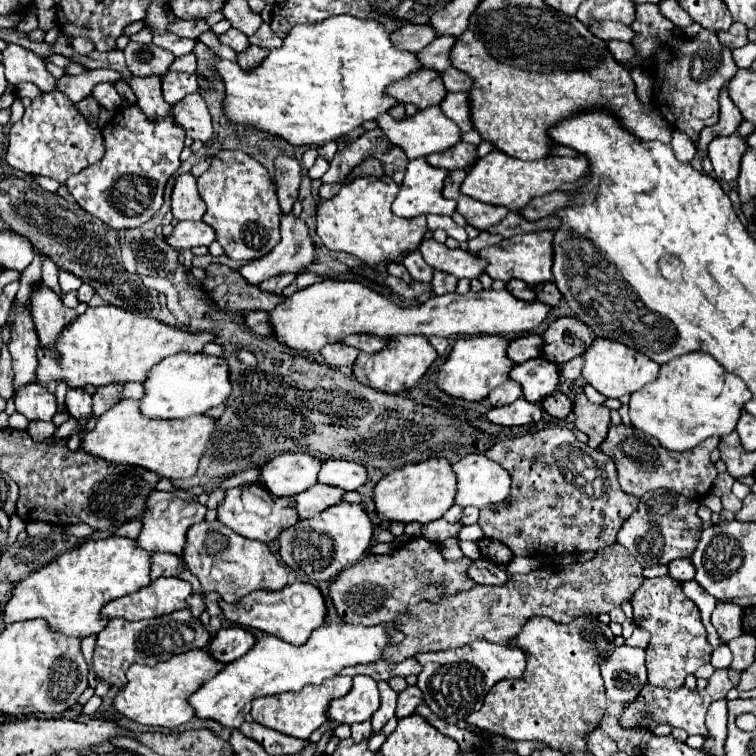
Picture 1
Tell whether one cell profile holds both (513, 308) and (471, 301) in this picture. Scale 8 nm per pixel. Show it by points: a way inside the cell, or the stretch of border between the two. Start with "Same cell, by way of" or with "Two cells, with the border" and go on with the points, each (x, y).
Same cell, by way of (492, 305)

